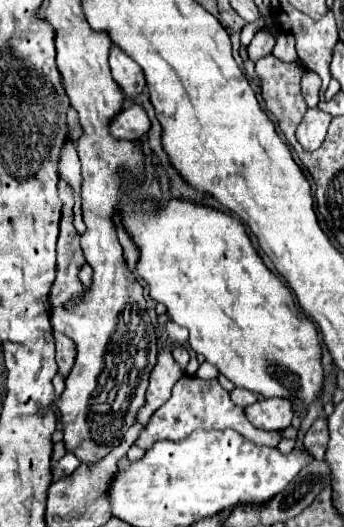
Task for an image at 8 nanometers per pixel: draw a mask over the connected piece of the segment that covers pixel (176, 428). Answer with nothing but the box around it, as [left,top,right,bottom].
[135,378,281,450]

